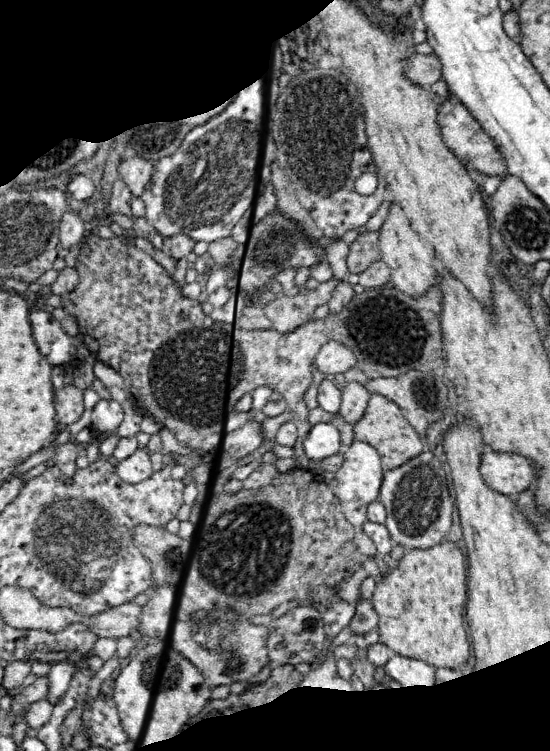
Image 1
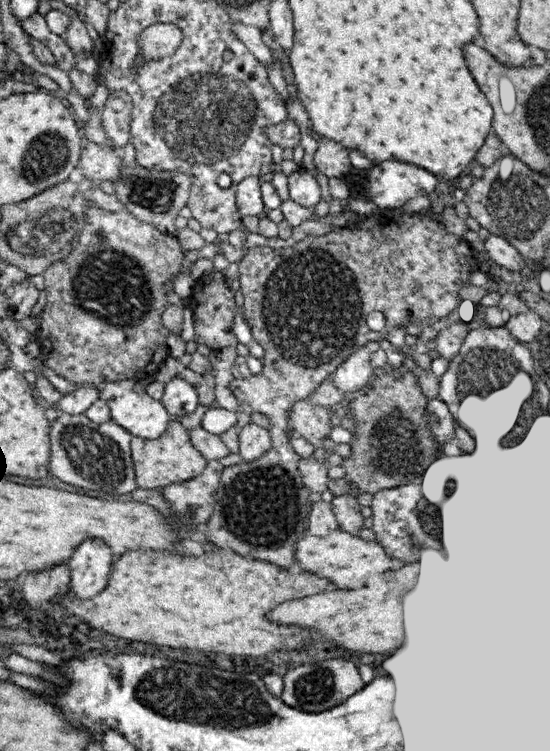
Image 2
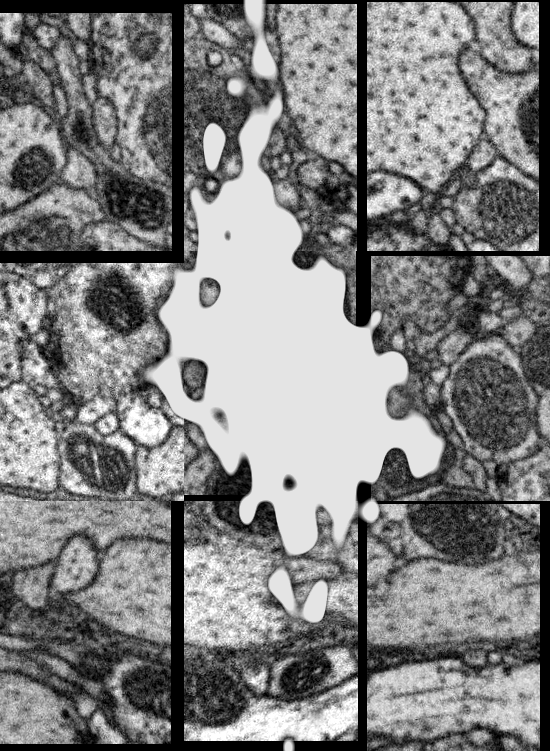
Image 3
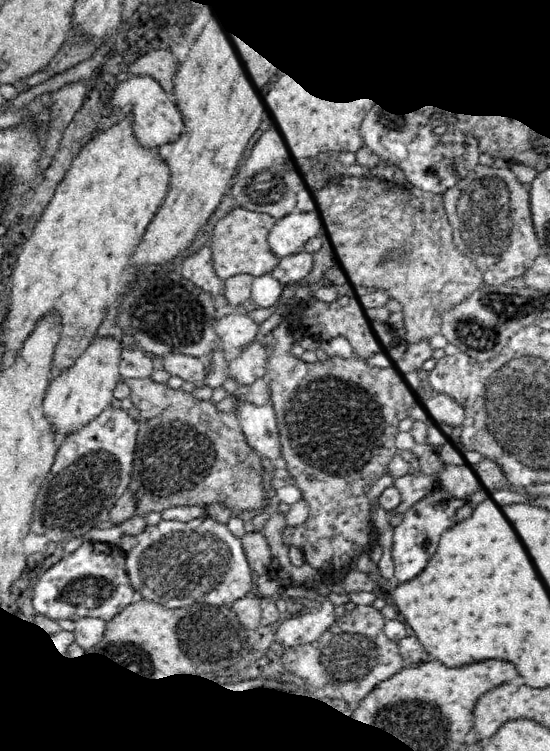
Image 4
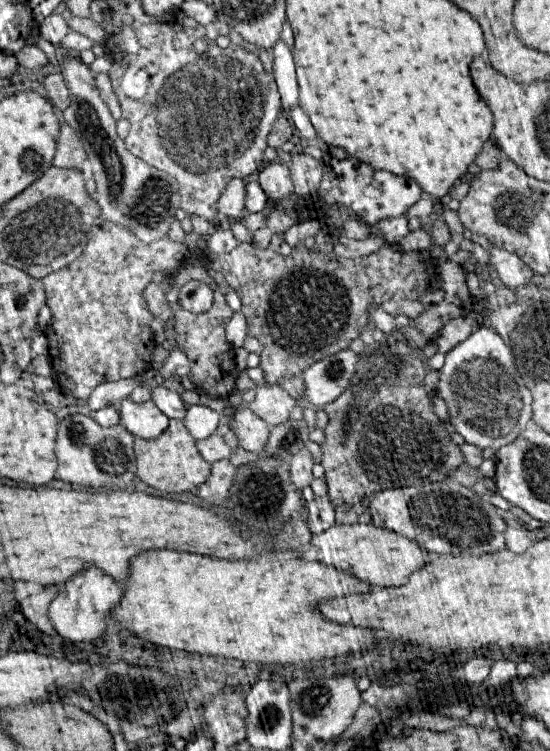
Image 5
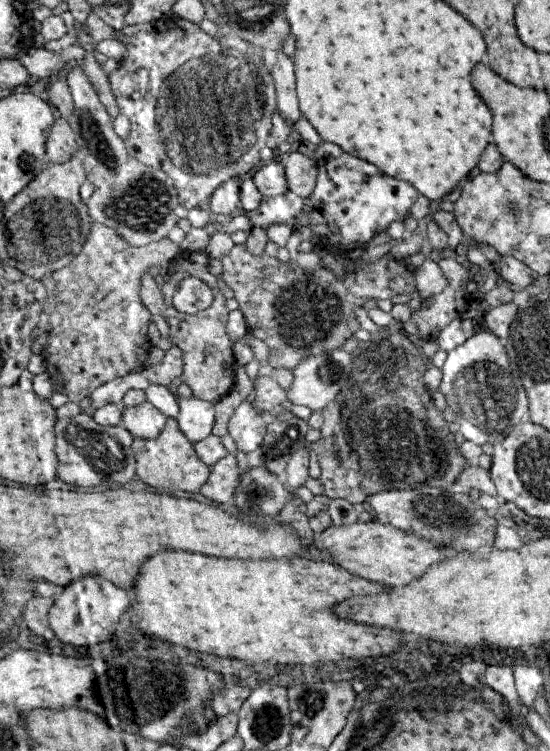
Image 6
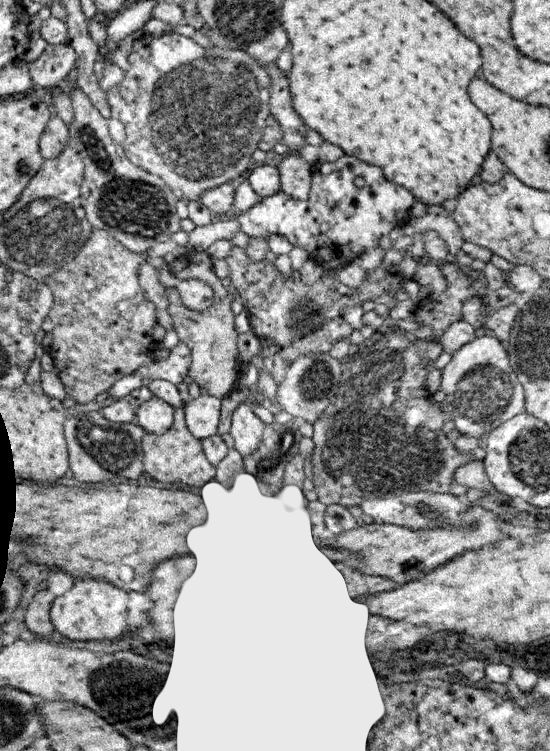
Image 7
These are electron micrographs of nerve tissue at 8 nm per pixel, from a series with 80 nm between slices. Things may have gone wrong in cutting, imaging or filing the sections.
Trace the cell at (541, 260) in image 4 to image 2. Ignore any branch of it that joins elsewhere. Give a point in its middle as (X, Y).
(99, 163)

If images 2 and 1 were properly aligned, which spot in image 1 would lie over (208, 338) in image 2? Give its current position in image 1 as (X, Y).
(258, 447)

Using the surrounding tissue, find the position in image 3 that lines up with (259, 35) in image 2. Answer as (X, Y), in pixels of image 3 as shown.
(246, 42)

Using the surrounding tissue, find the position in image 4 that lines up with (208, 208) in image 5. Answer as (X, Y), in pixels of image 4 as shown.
(447, 378)

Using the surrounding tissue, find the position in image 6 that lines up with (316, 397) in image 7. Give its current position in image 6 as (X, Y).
(322, 388)

